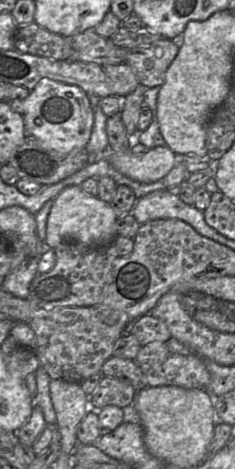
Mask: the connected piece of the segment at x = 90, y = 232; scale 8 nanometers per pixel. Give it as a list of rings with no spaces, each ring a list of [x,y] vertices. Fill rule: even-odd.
[[[80,186],[64,188],[54,199],[50,209],[44,244],[52,249],[64,241],[74,241],[91,247],[105,247],[114,242],[117,217],[109,203],[84,192]]]

